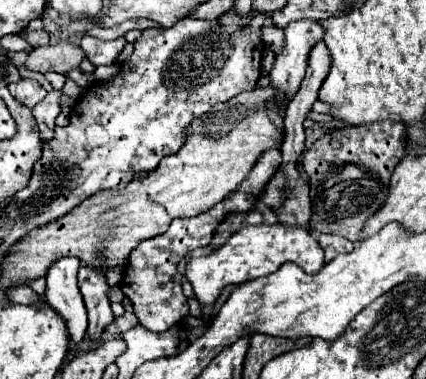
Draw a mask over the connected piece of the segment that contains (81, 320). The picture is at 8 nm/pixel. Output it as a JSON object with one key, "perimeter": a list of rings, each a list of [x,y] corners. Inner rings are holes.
{"perimeter":[[[77,258],[57,260],[47,272],[45,294],[49,306],[53,306],[53,310],[57,310],[61,318],[65,318],[71,344],[79,344],[87,330],[87,312],[77,286],[77,270],[79,270]]]}

